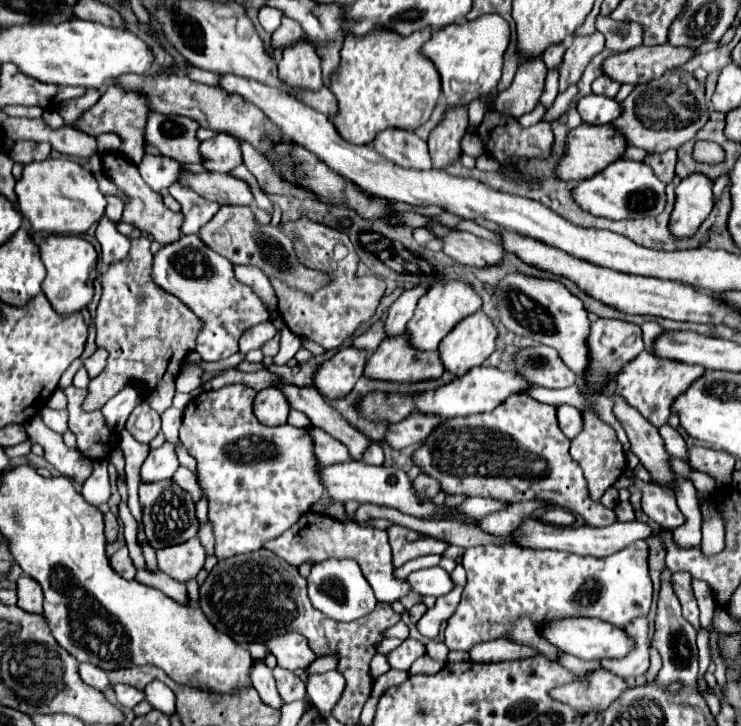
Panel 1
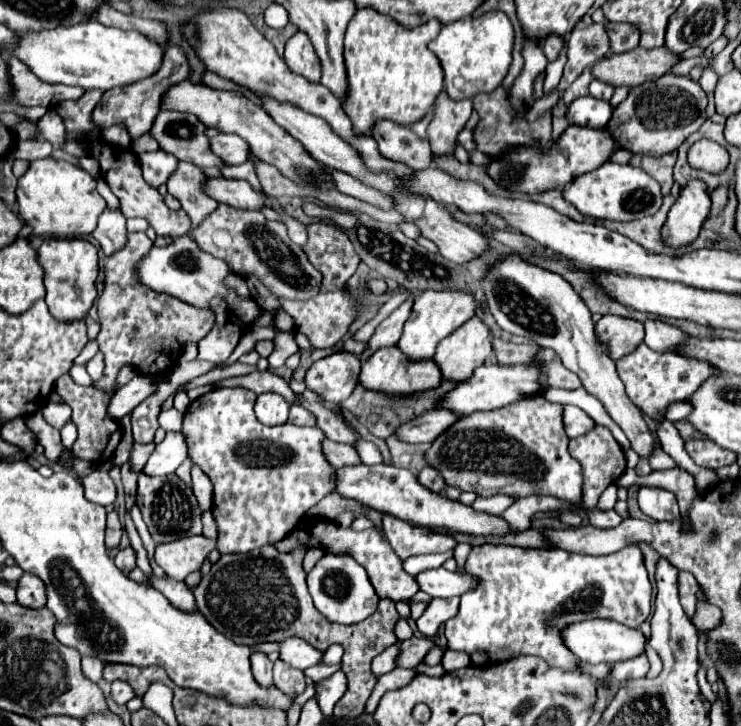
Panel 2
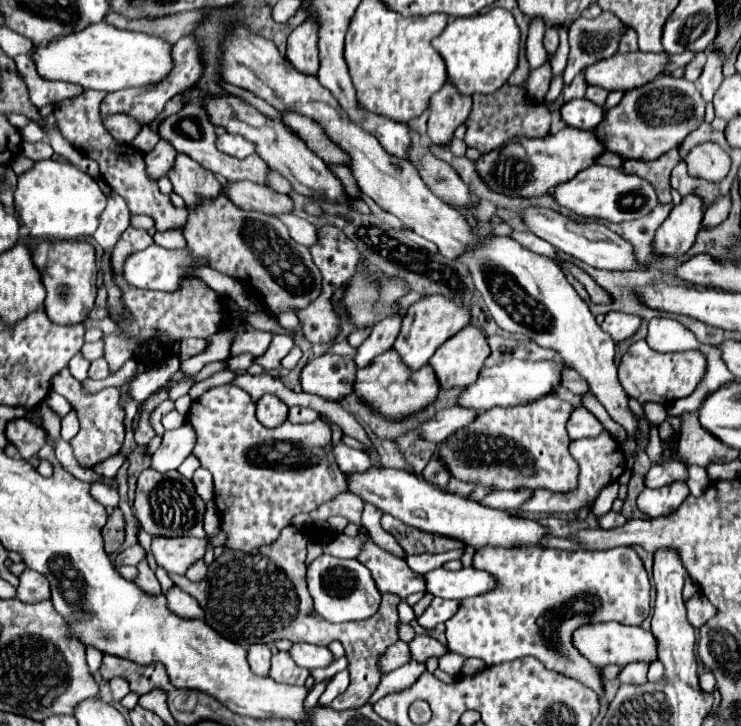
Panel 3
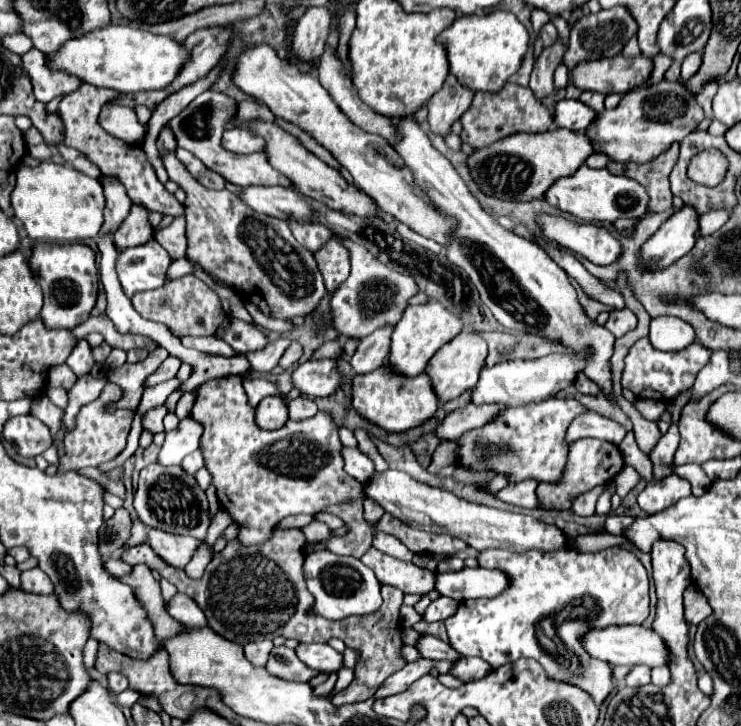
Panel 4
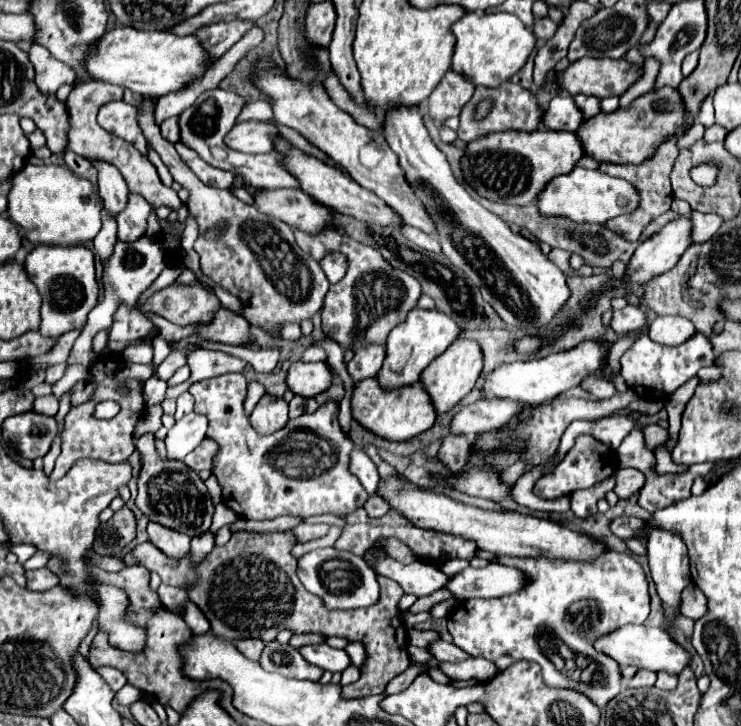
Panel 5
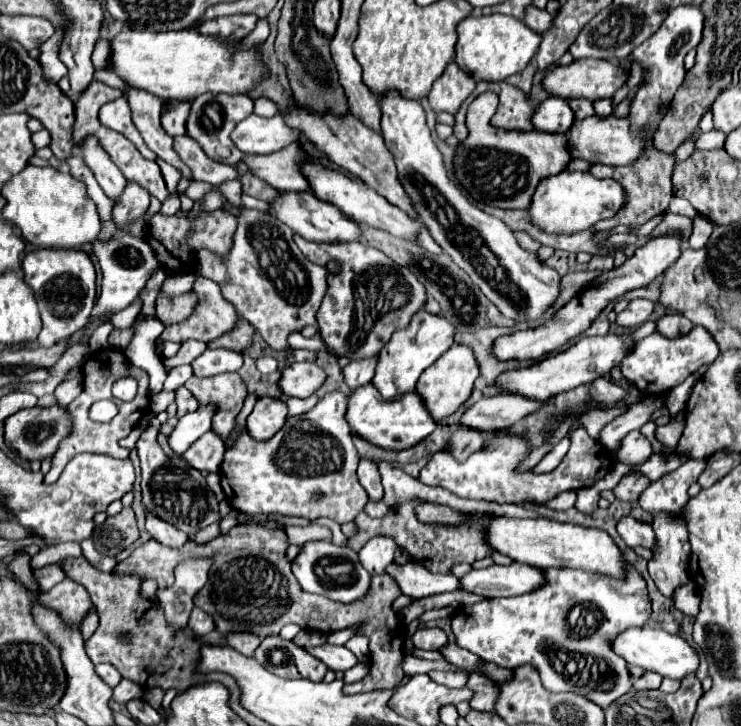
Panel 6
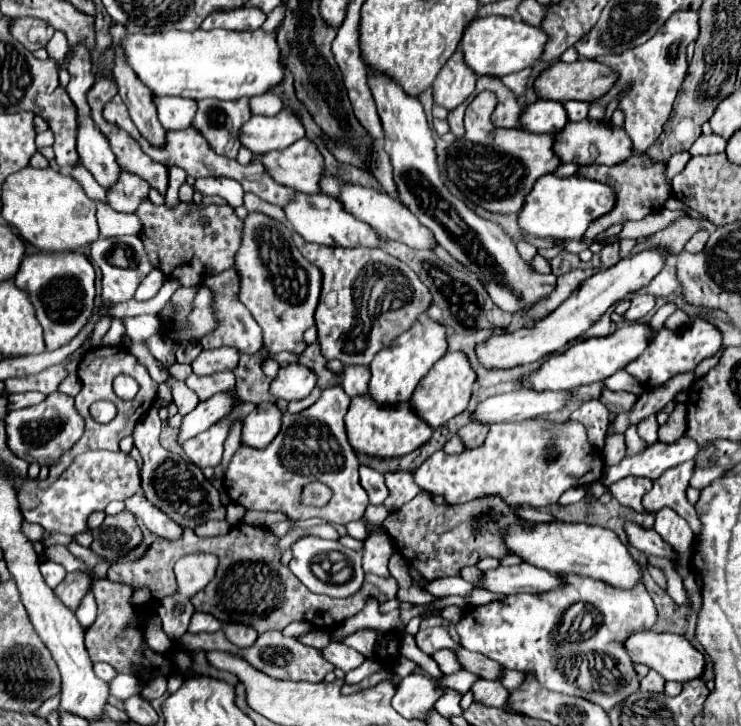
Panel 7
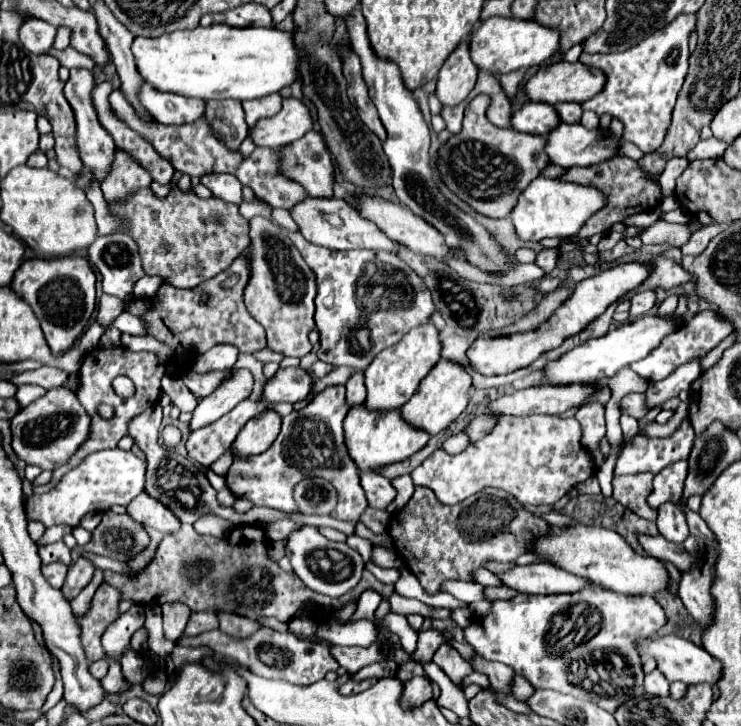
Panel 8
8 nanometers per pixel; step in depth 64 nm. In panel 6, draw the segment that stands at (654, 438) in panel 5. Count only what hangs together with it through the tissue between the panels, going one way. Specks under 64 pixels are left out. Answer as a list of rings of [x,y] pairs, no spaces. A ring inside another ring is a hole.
[[[682,414],[672,418],[666,426],[658,426],[654,434],[658,442],[664,444],[666,448],[674,450],[676,448],[676,440],[680,440],[680,432],[682,432]]]

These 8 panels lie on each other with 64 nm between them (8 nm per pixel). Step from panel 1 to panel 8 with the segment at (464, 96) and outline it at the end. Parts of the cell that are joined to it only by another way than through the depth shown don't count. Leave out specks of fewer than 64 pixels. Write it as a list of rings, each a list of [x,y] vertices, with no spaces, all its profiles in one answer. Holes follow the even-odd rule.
[[[492,16],[482,20],[478,30],[470,34],[470,58],[478,66],[478,70],[488,70],[492,74],[506,74],[520,68],[538,66],[550,56],[558,52],[558,32],[552,28],[544,28],[534,20],[518,20],[518,18],[502,18]]]

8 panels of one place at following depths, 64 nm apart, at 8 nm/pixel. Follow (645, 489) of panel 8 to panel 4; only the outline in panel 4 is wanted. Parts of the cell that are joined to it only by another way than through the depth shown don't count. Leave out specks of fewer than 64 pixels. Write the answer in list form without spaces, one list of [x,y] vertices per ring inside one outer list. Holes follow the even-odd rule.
[[[626,466],[622,472],[620,472],[620,476],[616,476],[616,494],[620,496],[620,498],[624,498],[634,486],[636,486],[636,482],[640,480],[640,474],[632,468],[632,466]]]

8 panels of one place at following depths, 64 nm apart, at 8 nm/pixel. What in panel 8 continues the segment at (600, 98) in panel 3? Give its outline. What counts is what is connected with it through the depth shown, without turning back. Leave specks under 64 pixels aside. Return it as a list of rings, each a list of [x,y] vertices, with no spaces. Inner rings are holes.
[[[562,102],[556,106],[556,110],[560,112],[560,118],[562,122],[568,122],[568,124],[574,124],[574,122],[580,122],[582,118],[582,104],[578,102]]]

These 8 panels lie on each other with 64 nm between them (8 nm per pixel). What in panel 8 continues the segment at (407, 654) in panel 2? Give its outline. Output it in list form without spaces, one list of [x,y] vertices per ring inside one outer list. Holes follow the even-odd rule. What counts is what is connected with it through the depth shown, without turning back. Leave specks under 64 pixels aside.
[[[474,654],[474,658],[468,660],[472,670],[474,672],[482,672],[488,676],[490,680],[490,686],[494,690],[500,690],[500,692],[510,692],[510,680],[512,680],[512,668],[508,668],[506,664],[500,664],[500,662],[490,662],[490,660],[484,660],[482,656]]]

